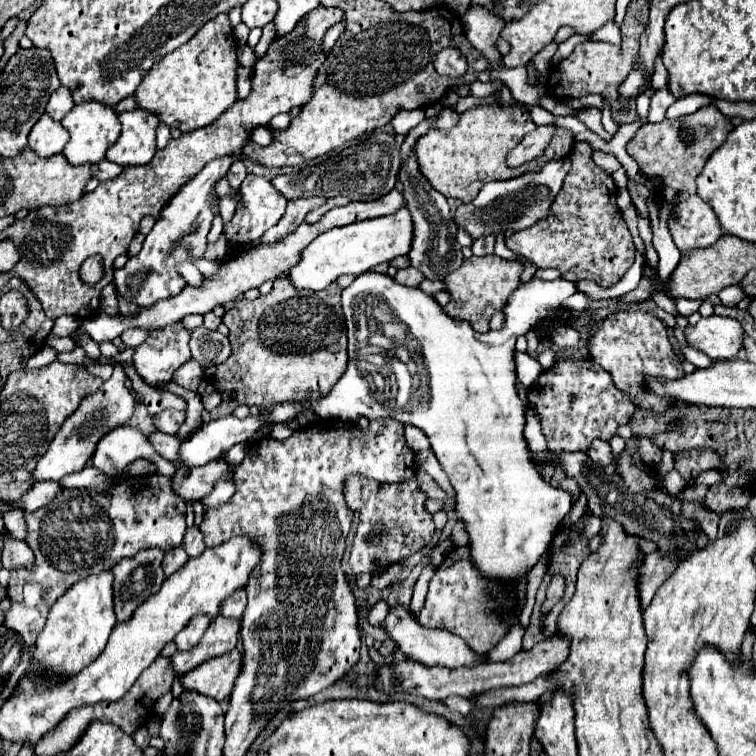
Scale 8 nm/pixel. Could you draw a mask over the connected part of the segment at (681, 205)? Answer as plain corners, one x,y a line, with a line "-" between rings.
703,106
697,112
675,120
667,118
657,124
645,124
627,144
627,152
639,164
641,174
647,180
653,178
661,184
661,196
671,204
669,232
683,254
697,248
709,248
723,236
713,208
697,196
695,178
701,174
709,156
727,140
733,128
731,118
721,114
715,106

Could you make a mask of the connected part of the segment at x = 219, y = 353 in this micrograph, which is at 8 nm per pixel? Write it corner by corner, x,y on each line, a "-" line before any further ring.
195,328
191,332
191,356
193,360
197,360
201,364
201,368
207,366
217,366
221,362
225,362
231,354
231,344
229,338
223,336
221,332
211,332
201,328

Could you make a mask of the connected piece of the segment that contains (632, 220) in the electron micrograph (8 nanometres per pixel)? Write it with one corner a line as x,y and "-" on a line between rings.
629,206
627,210
623,210
623,220
627,222
627,228
629,228
631,236
633,236
633,242
639,244
639,252
643,252
643,242
641,242
639,232
637,232
637,212
635,212
633,206

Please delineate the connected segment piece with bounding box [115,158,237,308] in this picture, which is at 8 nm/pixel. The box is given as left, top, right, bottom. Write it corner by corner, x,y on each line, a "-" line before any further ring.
217,158
193,176
161,210
157,224
147,234
141,252
135,258
129,258
123,268
115,270
115,284
119,294
127,302
135,302
141,308
151,308
159,300
177,296
187,284
185,278
177,272
177,264
203,260
207,250
207,234
215,216
219,214
219,196
215,194
215,184
227,174
229,166
237,158

